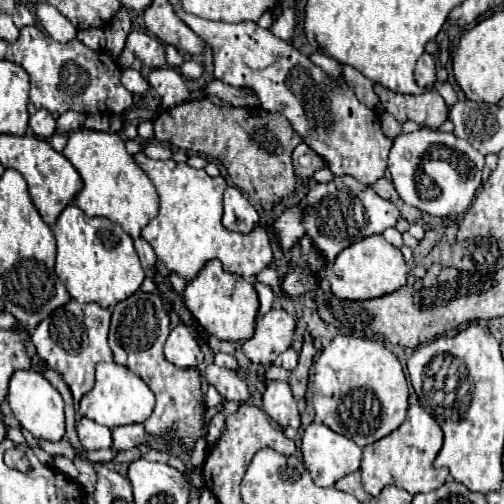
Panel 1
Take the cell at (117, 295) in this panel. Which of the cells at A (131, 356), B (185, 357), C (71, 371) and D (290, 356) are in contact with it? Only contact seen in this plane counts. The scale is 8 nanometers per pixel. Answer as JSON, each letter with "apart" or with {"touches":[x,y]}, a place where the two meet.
{"A":{"touches":[125,298]},"B":"apart","C":{"touches":[91,302]},"D":"apart"}

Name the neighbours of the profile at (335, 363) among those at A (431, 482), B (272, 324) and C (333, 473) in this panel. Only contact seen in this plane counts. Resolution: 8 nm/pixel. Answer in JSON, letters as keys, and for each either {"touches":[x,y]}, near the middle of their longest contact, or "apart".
{"A":{"touches":[388,433]},"B":"apart","C":{"touches":[338,432]}}

